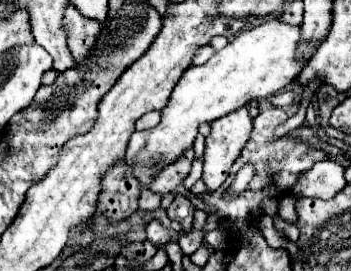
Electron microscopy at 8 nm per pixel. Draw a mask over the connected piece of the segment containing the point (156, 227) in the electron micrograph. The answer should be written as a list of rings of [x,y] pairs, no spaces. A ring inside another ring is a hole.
[[[152,220],[152,222],[148,222],[148,240],[150,240],[156,248],[162,248],[162,246],[170,240],[170,236],[168,236],[168,230],[166,230],[160,222]]]

